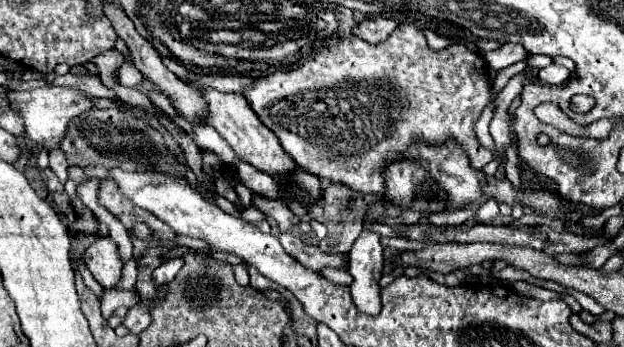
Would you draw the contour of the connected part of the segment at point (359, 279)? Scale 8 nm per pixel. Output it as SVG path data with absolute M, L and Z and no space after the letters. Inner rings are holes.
M364 230L358 240L354 242L352 250L348 252L348 272L352 274L354 282L350 284L350 292L352 292L352 300L356 304L356 308L364 314L372 314L376 316L380 312L380 286L378 286L378 280L382 278L382 268L384 268L384 248L380 246L380 236L370 232L370 230Z

